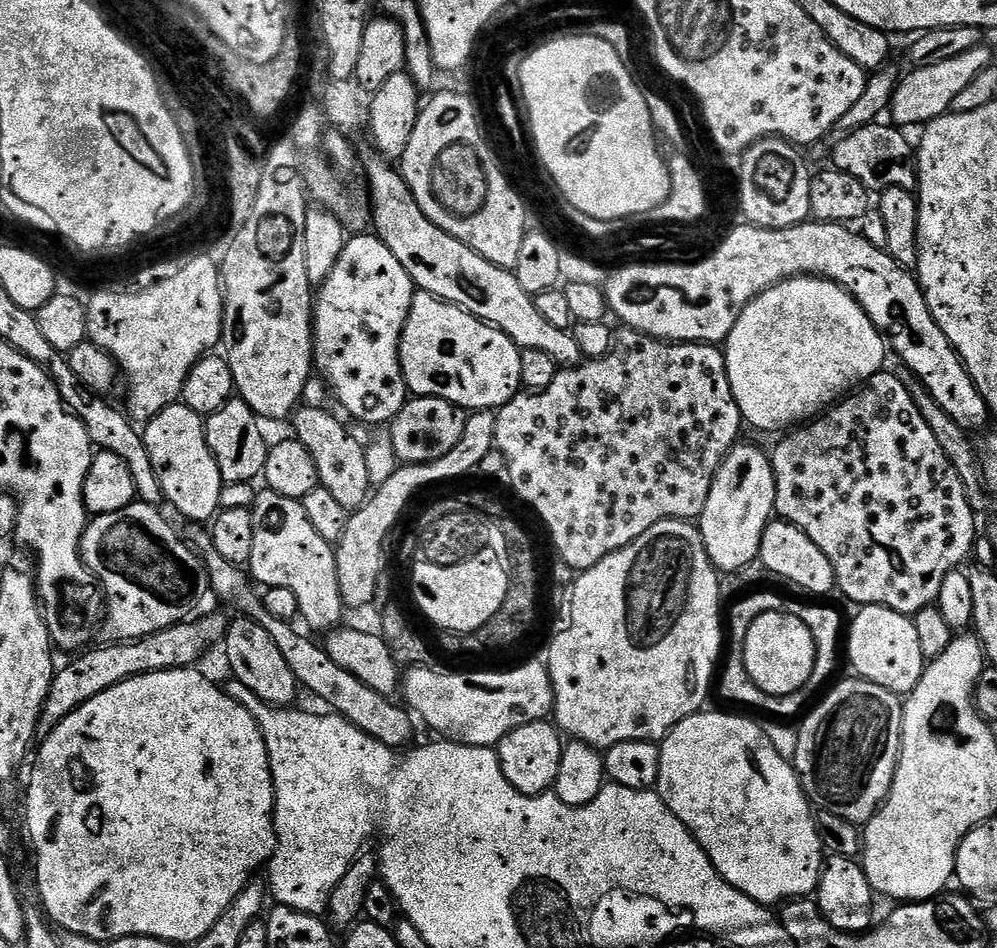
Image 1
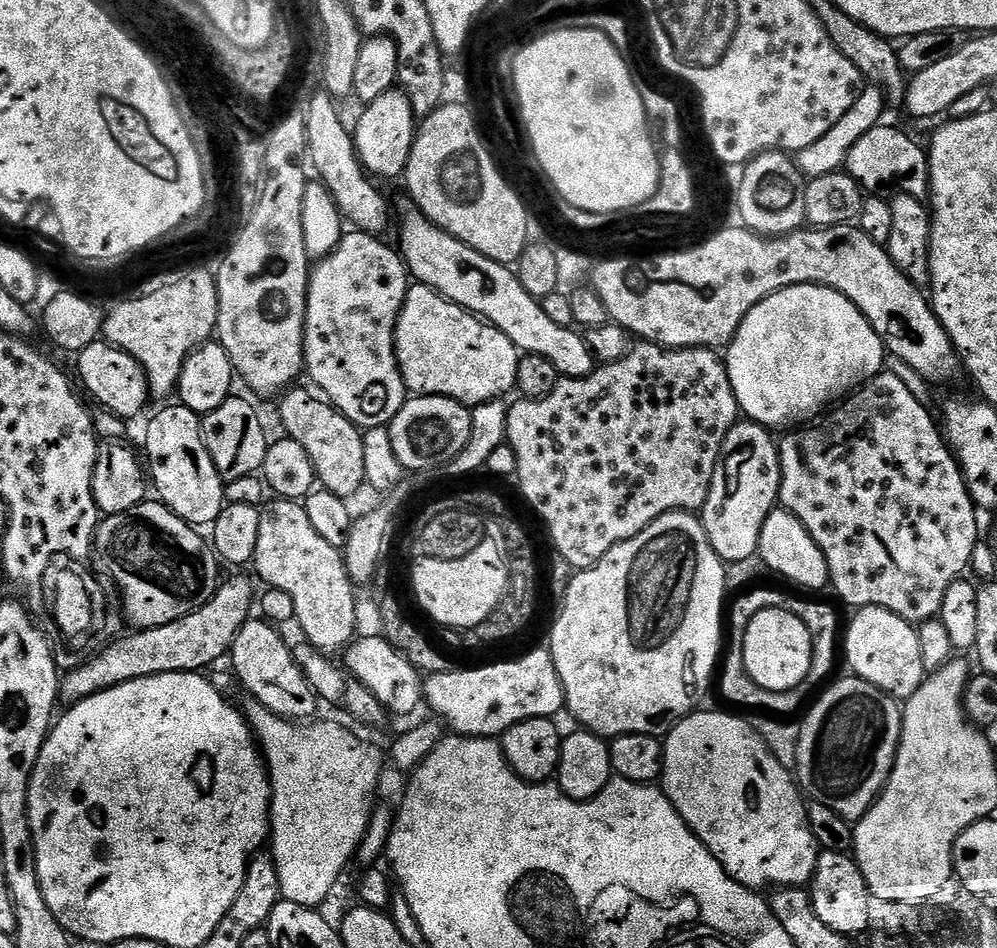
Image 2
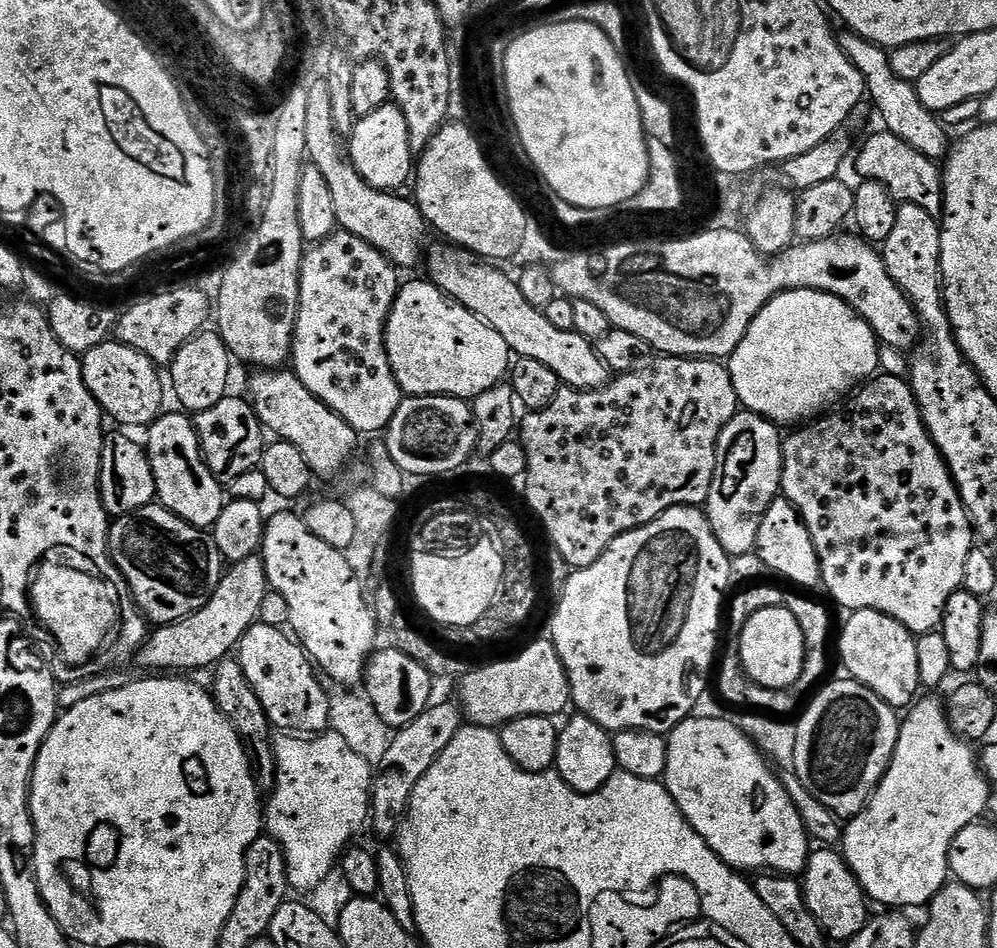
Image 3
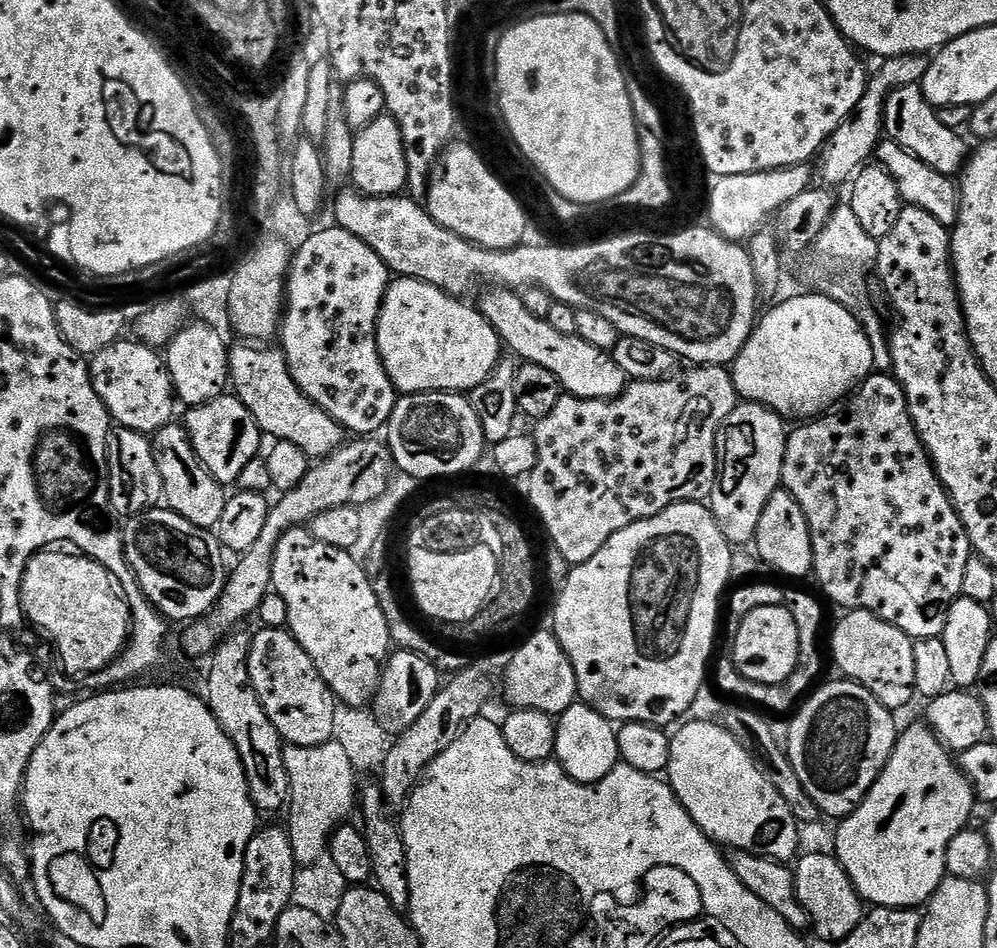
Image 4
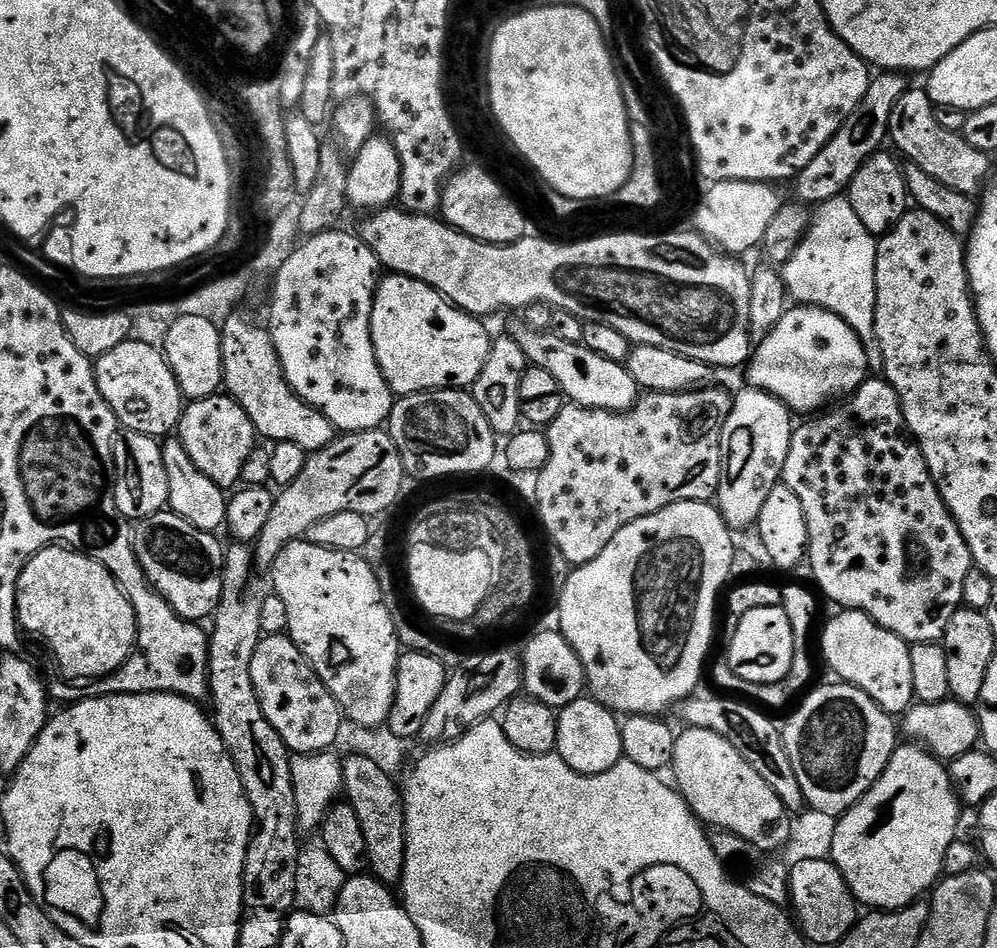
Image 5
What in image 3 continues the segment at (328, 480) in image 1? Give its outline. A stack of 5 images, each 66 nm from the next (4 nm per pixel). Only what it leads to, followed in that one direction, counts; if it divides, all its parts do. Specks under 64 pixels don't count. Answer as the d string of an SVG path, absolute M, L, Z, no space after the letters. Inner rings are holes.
M256 370L251 374L253 376L248 384L247 395L261 425L273 437L290 442L290 446L298 446L313 477L338 475L347 466L358 440L358 434L350 422L330 410L326 402L310 394L310 390L302 386L300 379L291 370Z

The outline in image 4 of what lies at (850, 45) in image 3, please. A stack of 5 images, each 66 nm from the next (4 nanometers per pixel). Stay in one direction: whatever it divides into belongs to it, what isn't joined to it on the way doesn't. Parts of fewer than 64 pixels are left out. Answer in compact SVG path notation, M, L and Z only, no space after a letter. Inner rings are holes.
M919 84L902 86L886 98L884 136L898 142L902 150L910 150L910 154L914 154L914 158L920 159L921 162L926 162L930 170L938 170L938 174L946 174L953 178L959 177L970 155L970 147L968 148L967 142L960 135L957 129L945 126L937 109L933 108Z

